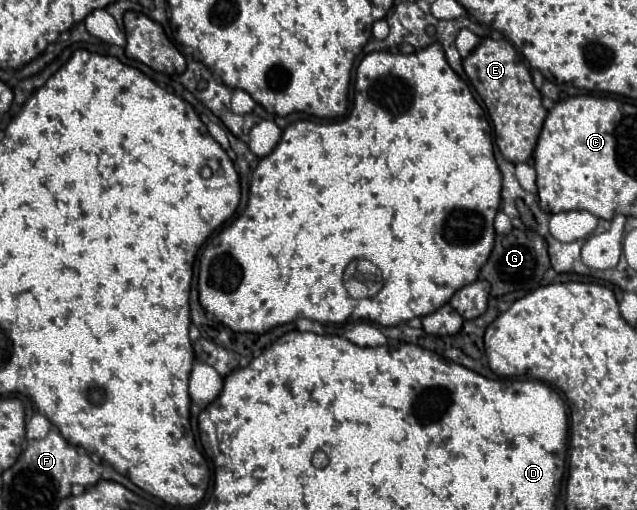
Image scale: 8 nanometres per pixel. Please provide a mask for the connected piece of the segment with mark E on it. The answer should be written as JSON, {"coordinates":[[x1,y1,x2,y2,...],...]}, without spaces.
{"coordinates":[[490,37,482,39,480,45,464,59,462,65,464,65,464,73,468,75,470,83,474,85,474,89,478,91,478,95,482,97,488,109,496,133,496,145,502,151,504,159,512,163,528,161,534,153,542,123,548,113,542,107,540,91,532,85,528,67,524,63,520,67,518,55,508,41,504,39,494,41]]}

